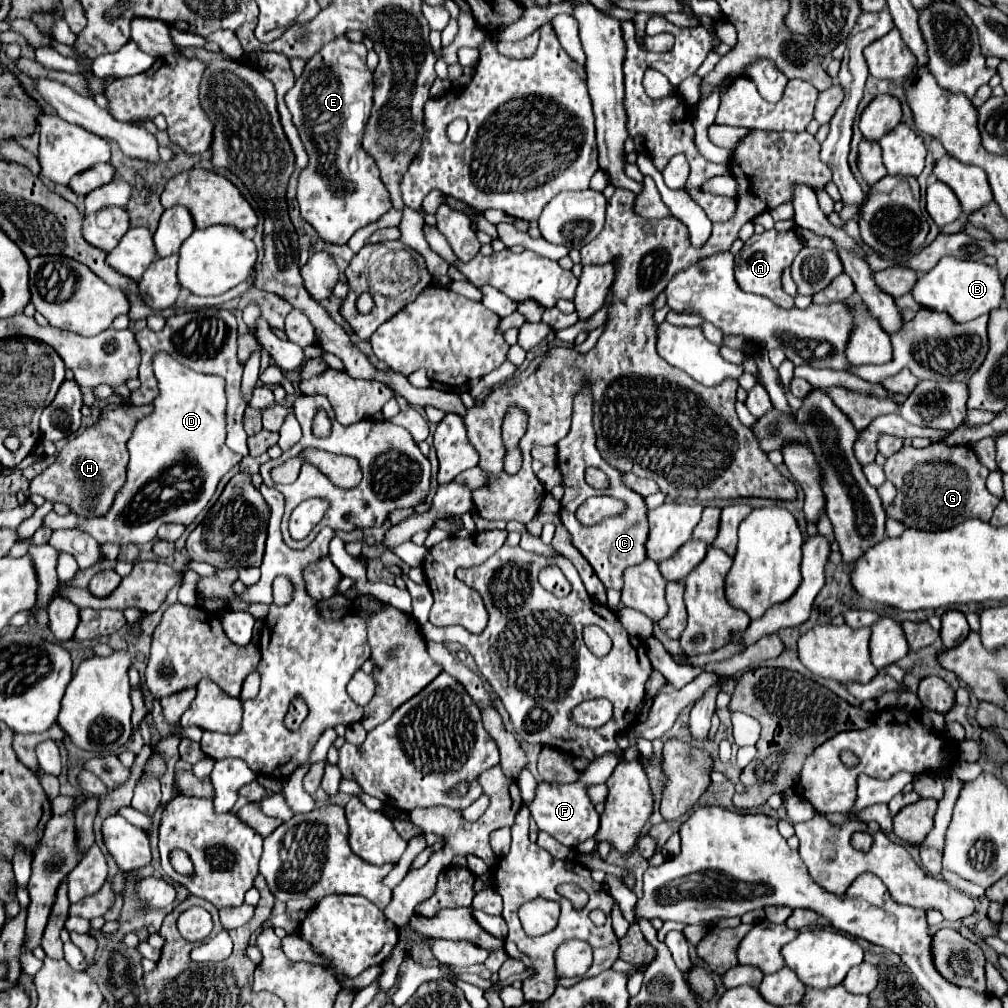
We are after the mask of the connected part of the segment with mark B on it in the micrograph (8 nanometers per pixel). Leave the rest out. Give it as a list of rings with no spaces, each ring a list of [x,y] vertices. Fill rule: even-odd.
[[[943,257],[935,269],[919,277],[913,287],[913,297],[921,307],[933,311],[949,313],[957,323],[967,323],[979,315],[991,313],[1001,305],[1003,283],[995,267],[985,265],[983,261],[961,261],[955,257]]]

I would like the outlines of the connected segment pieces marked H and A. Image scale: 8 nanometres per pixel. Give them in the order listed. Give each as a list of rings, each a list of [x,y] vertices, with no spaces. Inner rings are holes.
[[[109,403],[103,407],[95,425],[87,427],[81,435],[69,441],[57,455],[57,459],[31,481],[29,491],[43,495],[47,501],[59,501],[69,507],[71,513],[95,517],[105,515],[115,501],[119,487],[127,477],[127,439],[133,433],[135,423],[147,415],[149,405],[133,407],[125,403]]]
[[[771,229],[771,231],[763,231],[761,235],[753,235],[743,245],[739,255],[735,257],[735,279],[737,279],[739,287],[747,293],[765,295],[773,303],[777,303],[779,307],[791,309],[793,307],[793,297],[783,291],[781,273],[787,265],[793,263],[793,259],[797,257],[797,253],[801,249],[803,249],[803,241],[799,239],[799,235],[795,231],[775,231],[775,229]]]

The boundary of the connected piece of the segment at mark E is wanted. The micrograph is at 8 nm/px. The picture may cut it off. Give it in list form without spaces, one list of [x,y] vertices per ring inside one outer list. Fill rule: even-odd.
[[[339,37],[327,43],[317,55],[313,55],[307,61],[303,75],[285,95],[285,103],[293,115],[293,123],[299,129],[301,141],[309,155],[309,163],[301,171],[297,183],[297,201],[301,207],[301,217],[307,223],[311,223],[325,241],[337,245],[345,245],[357,229],[377,221],[383,213],[391,209],[389,193],[379,177],[379,169],[373,157],[361,147],[365,123],[373,107],[373,73],[369,71],[365,57],[367,49],[363,43],[351,43],[345,37]],[[319,171],[329,171],[331,175],[323,177]]]

